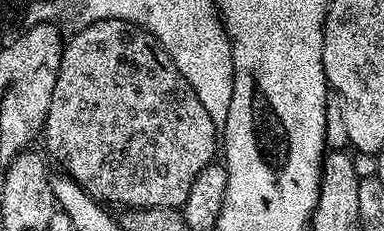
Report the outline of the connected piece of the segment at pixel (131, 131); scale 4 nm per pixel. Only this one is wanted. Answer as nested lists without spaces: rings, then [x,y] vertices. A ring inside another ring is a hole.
[[[97,20],[73,34],[71,40],[69,37],[65,41],[52,102],[48,106],[45,155],[103,205],[119,204],[122,210],[181,209],[192,182],[196,182],[196,174],[215,159],[216,129],[192,86],[149,31],[127,20]]]

